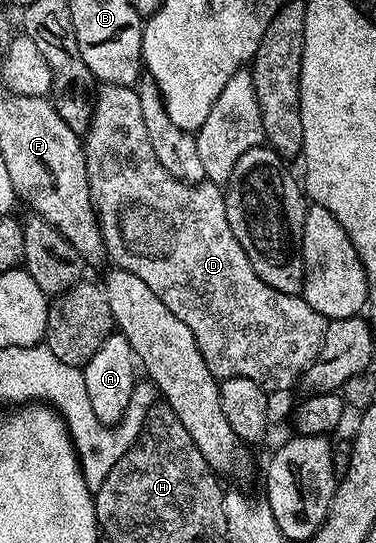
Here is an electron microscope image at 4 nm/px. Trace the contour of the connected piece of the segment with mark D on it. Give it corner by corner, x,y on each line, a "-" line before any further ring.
106,84
98,87
97,93
93,98
91,108
91,122
85,131
85,141
83,142
83,151
85,152
85,164
87,165
87,175
89,176
89,188
91,189
91,199
95,202
95,212
99,216
99,226
103,229
103,249
108,259
112,258
114,265
121,270
128,270
137,276
141,276
141,280
145,280
145,284
149,284
149,288
153,288
153,292
157,292
157,296
161,300
161,304
165,304
165,308
169,308
169,312
173,312
173,316
177,316
177,320
182,320
189,327
189,332
193,332
193,340
197,340
197,348
201,348
201,352
205,356
205,364
209,364
209,372
213,372
213,376
217,379
225,378
248,378
253,380
262,390
274,392
274,390
287,390
291,385
298,383
302,379
303,374
310,368
311,361
319,355
319,349
323,343
323,337
327,331
328,319
323,318
313,308
309,308
309,304
299,294
286,294
285,292
277,292
277,288
269,288
269,284
265,284
265,280
261,280
261,276
257,276
257,272
253,272
253,268
249,264
249,256
245,256
245,248
241,248
241,244
237,240
237,236
233,236
233,228
229,228
229,220
225,212
225,194
222,189
214,182
206,180
198,184
188,184
179,178
175,178
161,164
161,160
157,160
157,152
153,152
153,144
149,144
149,132
145,129
145,116
141,116
141,100
139,99
138,89
129,86
108,86

